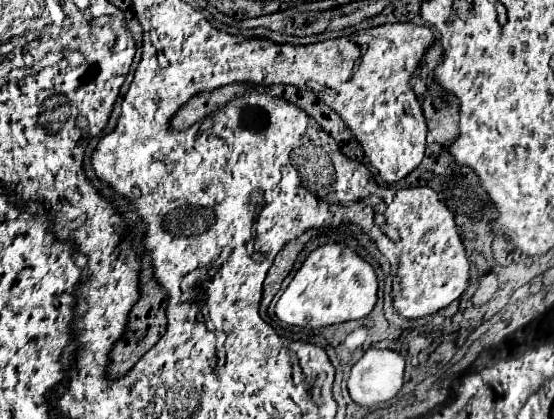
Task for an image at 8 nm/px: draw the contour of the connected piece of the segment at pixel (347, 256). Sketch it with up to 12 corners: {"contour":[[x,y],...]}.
{"contour":[[341,243],[315,249],[275,313],[297,327],[363,319],[369,263]]}

